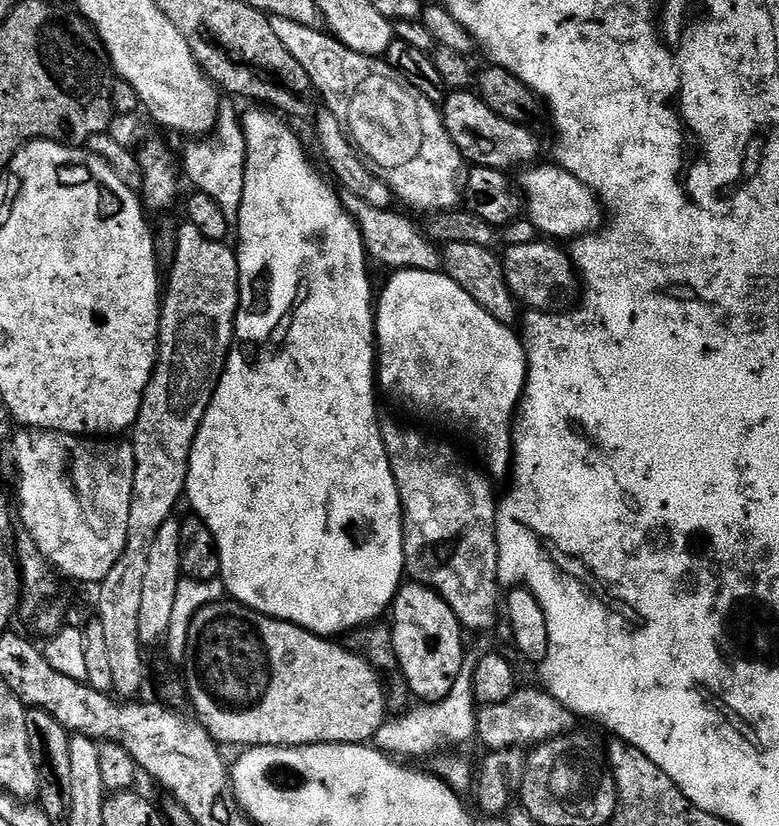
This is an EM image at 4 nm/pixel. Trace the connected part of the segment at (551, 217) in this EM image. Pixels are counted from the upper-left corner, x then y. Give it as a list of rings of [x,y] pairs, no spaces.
[[[552,162],[542,165],[525,169],[520,178],[519,189],[527,202],[527,223],[530,222],[540,231],[537,233],[556,240],[572,240],[600,231],[605,225],[606,214],[596,195],[580,179],[559,165]]]

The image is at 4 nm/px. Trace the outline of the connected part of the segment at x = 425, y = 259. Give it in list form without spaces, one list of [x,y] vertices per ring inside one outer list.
[[[344,192],[341,200],[348,215],[356,220],[365,253],[374,264],[376,262],[388,268],[420,268],[424,272],[438,272],[443,267],[444,258],[434,246],[436,244],[427,235],[422,236],[415,224],[397,210],[374,208],[350,192]]]

